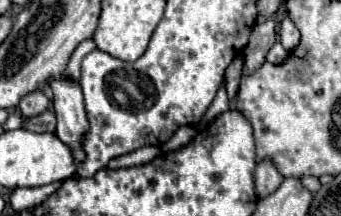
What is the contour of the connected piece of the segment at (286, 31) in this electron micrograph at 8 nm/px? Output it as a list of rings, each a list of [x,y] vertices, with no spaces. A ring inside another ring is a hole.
[[[281,19],[279,29],[277,29],[277,39],[279,39],[279,43],[281,43],[287,51],[295,49],[295,45],[299,43],[299,31],[295,29],[293,21],[289,21],[289,19]]]

